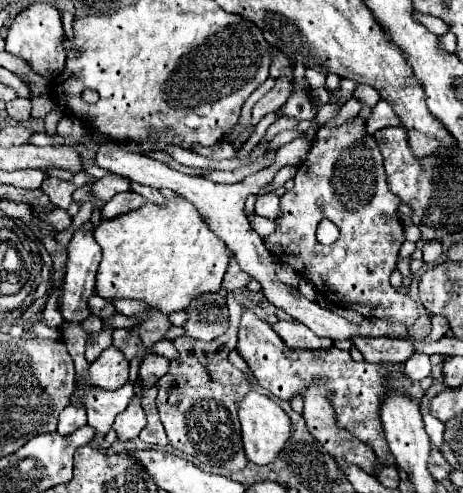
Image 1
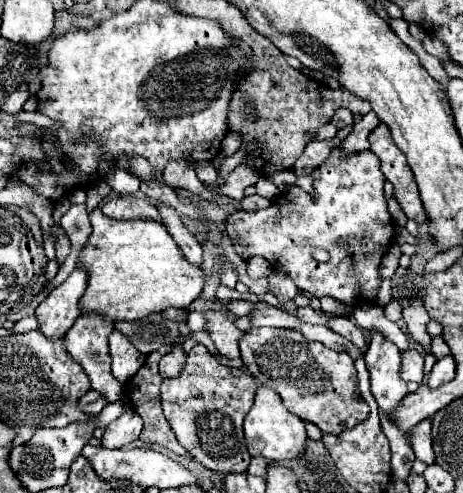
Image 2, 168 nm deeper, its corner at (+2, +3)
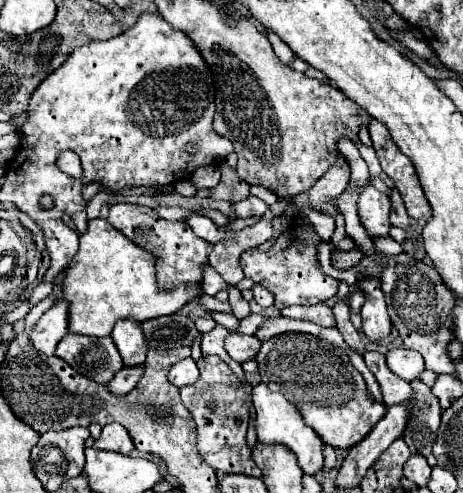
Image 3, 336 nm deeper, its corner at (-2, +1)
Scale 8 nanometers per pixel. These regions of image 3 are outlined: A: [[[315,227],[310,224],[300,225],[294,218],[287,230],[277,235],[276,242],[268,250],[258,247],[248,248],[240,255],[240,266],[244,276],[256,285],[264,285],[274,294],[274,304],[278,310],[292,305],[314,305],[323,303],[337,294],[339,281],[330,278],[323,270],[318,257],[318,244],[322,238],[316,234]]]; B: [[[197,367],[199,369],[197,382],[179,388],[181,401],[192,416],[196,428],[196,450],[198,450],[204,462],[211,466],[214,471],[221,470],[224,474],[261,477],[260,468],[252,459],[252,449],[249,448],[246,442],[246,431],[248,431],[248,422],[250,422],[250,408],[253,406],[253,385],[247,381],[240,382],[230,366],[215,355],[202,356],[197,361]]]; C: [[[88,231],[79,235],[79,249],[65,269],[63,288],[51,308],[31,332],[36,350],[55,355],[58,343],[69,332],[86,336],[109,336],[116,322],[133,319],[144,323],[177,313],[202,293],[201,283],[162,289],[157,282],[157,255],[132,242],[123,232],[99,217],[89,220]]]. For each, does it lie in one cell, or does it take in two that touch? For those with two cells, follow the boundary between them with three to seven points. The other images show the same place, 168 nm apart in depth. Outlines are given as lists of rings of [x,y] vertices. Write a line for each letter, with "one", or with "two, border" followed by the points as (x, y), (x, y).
A: one
B: one
C: two, border (57, 299), (62, 298), (68, 302), (69, 331)

